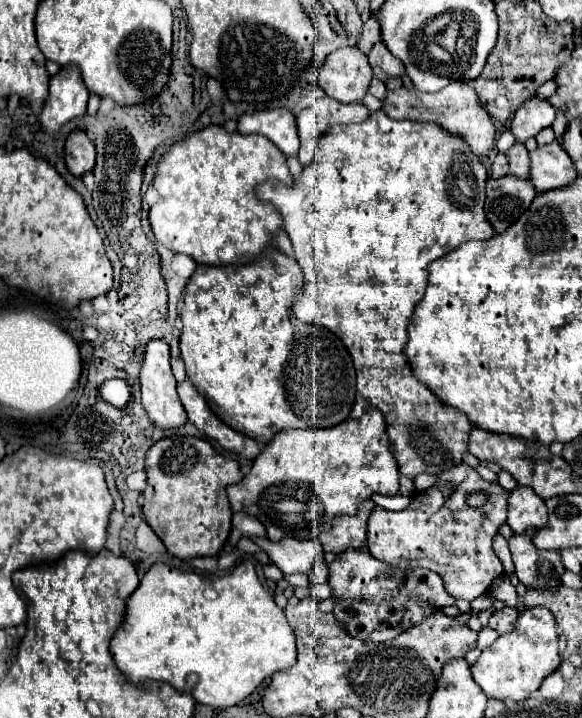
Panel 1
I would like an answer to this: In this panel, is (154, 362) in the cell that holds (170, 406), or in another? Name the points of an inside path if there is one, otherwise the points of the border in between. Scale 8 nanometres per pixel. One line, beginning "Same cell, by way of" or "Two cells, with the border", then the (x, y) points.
Same cell, by way of (159, 386)

